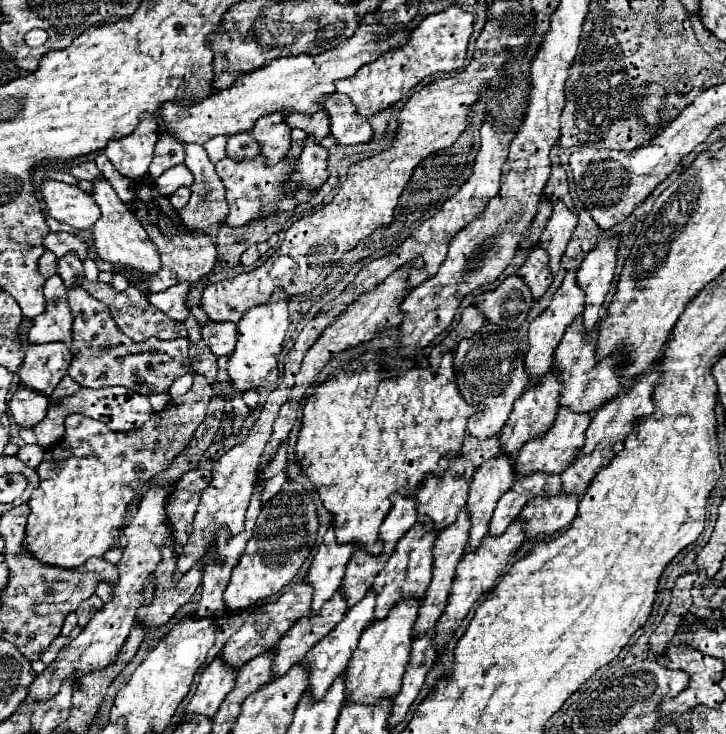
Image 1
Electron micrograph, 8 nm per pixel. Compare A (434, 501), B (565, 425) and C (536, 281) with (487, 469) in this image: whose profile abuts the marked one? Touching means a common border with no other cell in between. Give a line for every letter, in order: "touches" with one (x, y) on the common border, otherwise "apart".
A: touches (468, 487)
B: touches (513, 468)
C: apart

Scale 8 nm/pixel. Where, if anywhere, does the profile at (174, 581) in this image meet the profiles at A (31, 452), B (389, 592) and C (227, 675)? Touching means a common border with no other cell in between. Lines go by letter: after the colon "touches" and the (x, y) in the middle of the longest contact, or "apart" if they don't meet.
A: apart
B: apart
C: apart

